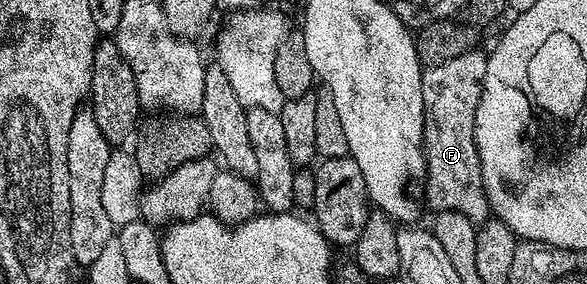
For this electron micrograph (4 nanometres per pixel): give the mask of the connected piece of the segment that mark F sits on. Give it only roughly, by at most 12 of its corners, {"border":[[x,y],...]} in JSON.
{"border":[[487,54],[422,71],[431,210],[491,220],[474,138]]}

